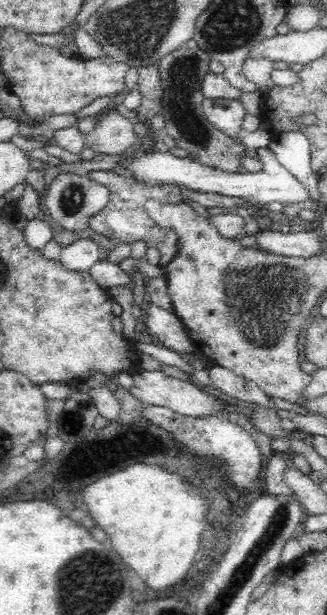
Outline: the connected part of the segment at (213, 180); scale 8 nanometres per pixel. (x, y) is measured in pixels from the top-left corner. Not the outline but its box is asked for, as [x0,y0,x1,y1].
[114,148,311,207]

